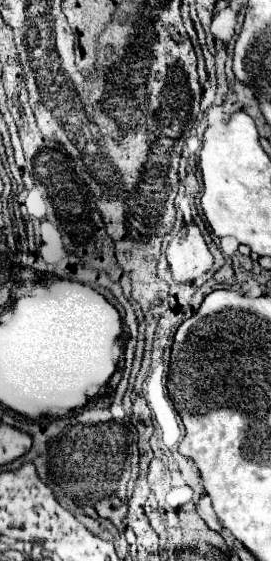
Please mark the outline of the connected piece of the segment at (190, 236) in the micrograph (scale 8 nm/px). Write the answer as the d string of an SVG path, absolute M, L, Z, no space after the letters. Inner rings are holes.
M195 223L183 225L167 247L167 263L177 283L193 283L213 265L213 255Z

